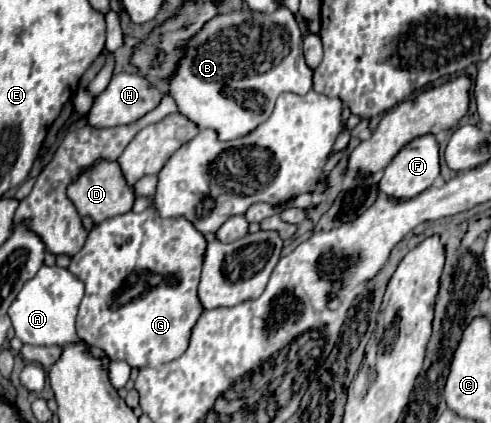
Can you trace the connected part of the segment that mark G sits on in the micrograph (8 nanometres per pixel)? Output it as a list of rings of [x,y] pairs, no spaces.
[[[146,208],[144,212],[140,214],[134,214],[134,212],[126,212],[126,214],[120,214],[120,216],[114,216],[114,218],[108,218],[100,224],[96,224],[88,238],[86,238],[86,244],[82,246],[82,250],[78,254],[72,256],[72,262],[68,266],[68,270],[72,274],[76,274],[80,280],[84,280],[86,284],[86,294],[82,298],[82,304],[80,304],[80,312],[78,312],[78,318],[76,318],[76,332],[78,336],[90,344],[90,346],[96,346],[100,350],[104,350],[112,360],[124,360],[128,362],[132,368],[146,368],[146,366],[156,366],[156,364],[164,364],[164,362],[170,362],[174,358],[178,358],[186,346],[188,346],[188,334],[192,330],[192,326],[196,324],[198,316],[202,314],[202,304],[196,296],[196,288],[198,288],[198,282],[200,282],[200,270],[202,270],[202,254],[204,254],[204,248],[206,248],[206,240],[204,236],[184,218],[162,218],[156,208]]]

